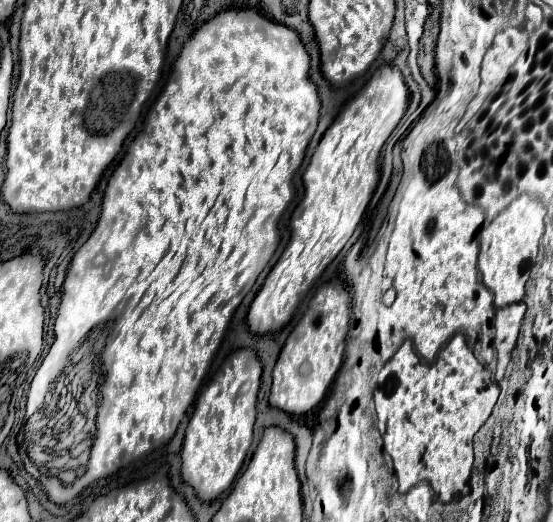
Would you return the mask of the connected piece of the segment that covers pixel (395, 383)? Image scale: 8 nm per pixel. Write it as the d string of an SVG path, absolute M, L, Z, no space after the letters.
M461 333L449 339L449 343L437 355L435 363L421 363L413 351L413 343L407 339L381 369L379 385L375 389L375 407L379 417L377 427L383 435L385 451L393 457L395 473L399 479L399 493L407 493L413 485L429 481L437 499L443 503L467 495L471 491L469 473L473 463L473 435L489 419L497 397L499 387L491 377L485 377L485 367L475 359Z

